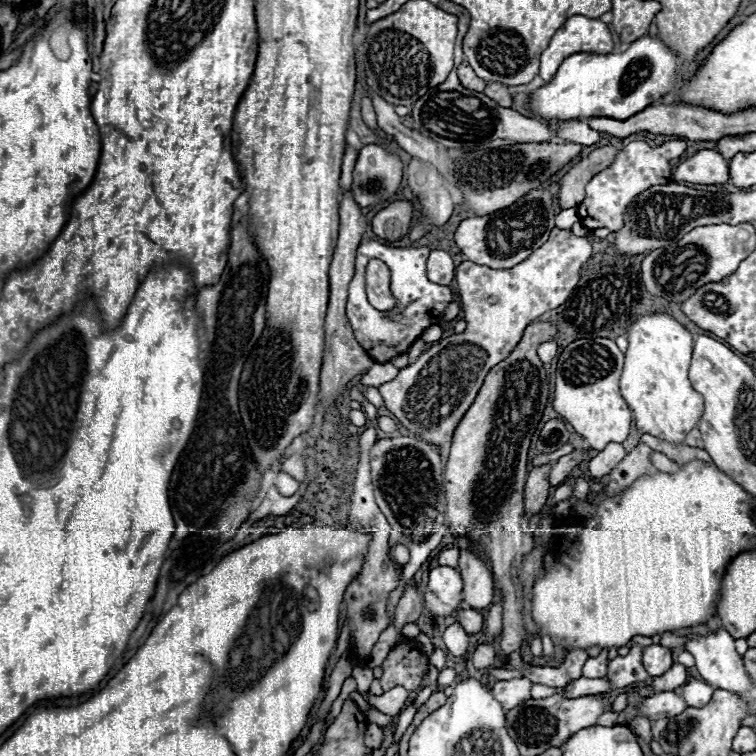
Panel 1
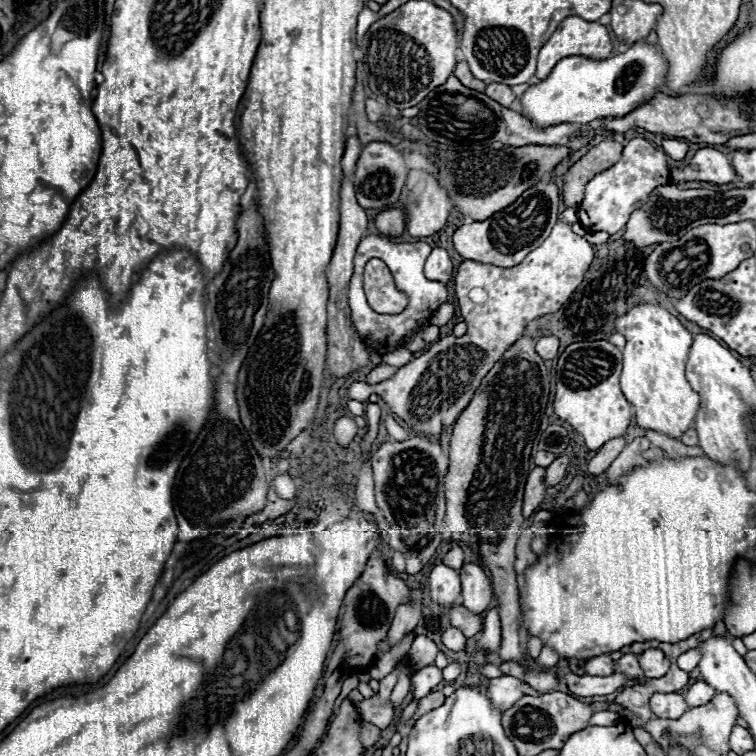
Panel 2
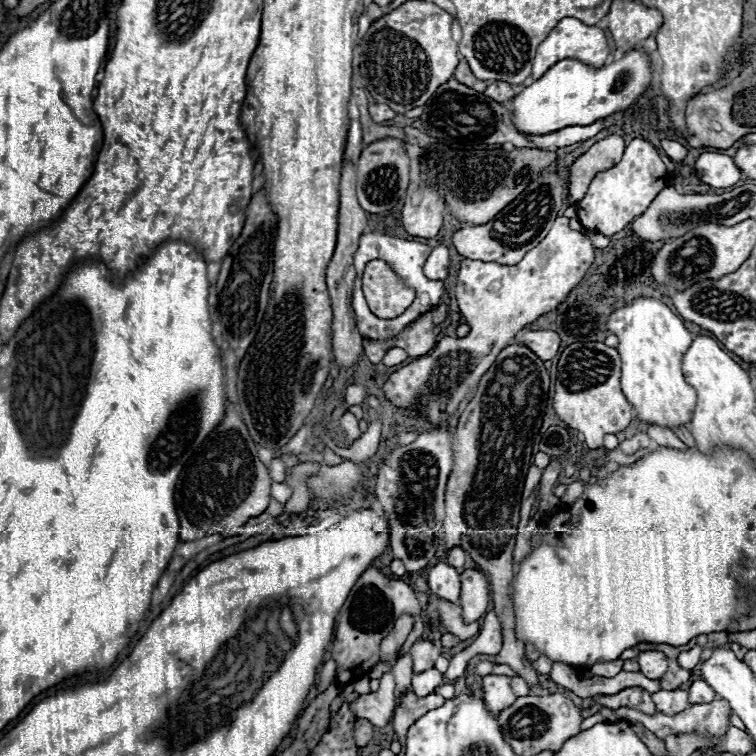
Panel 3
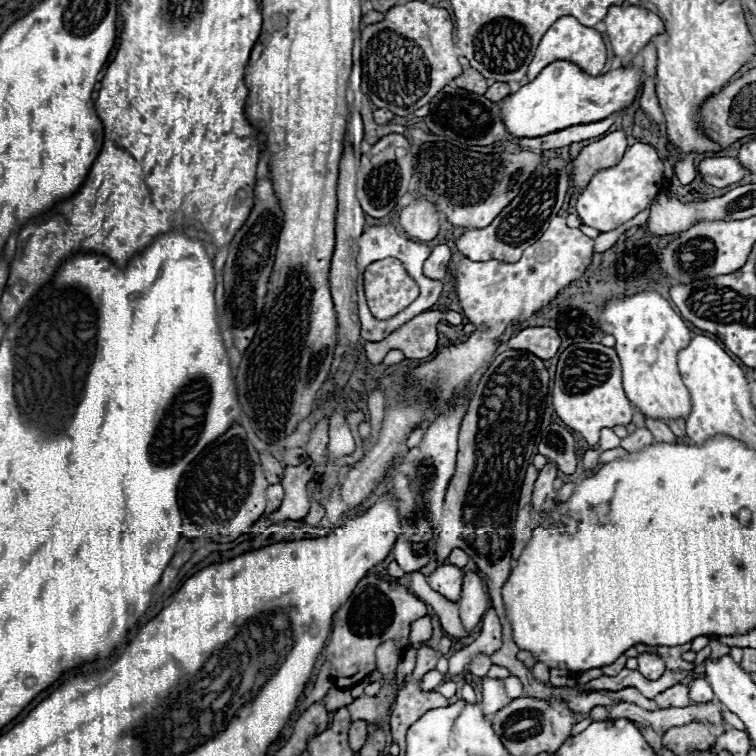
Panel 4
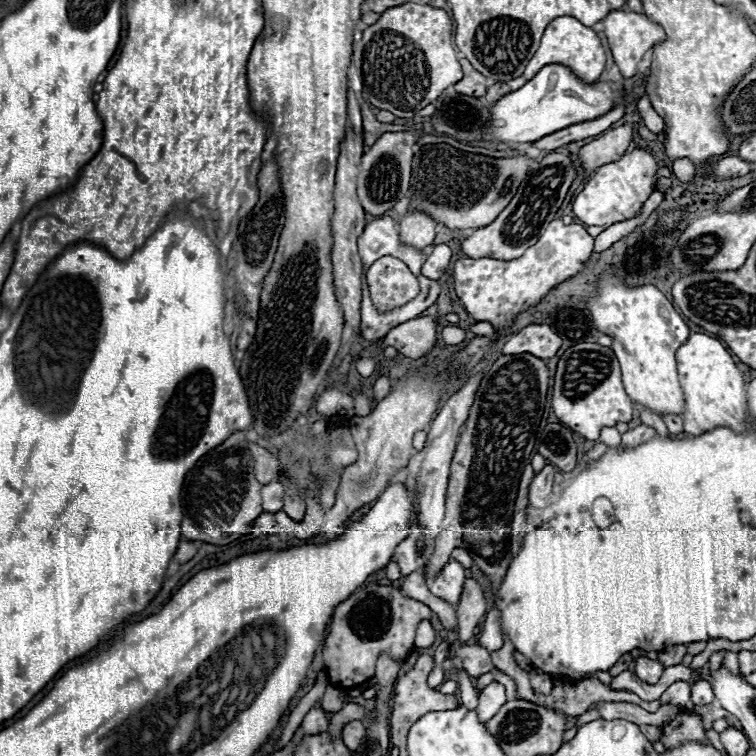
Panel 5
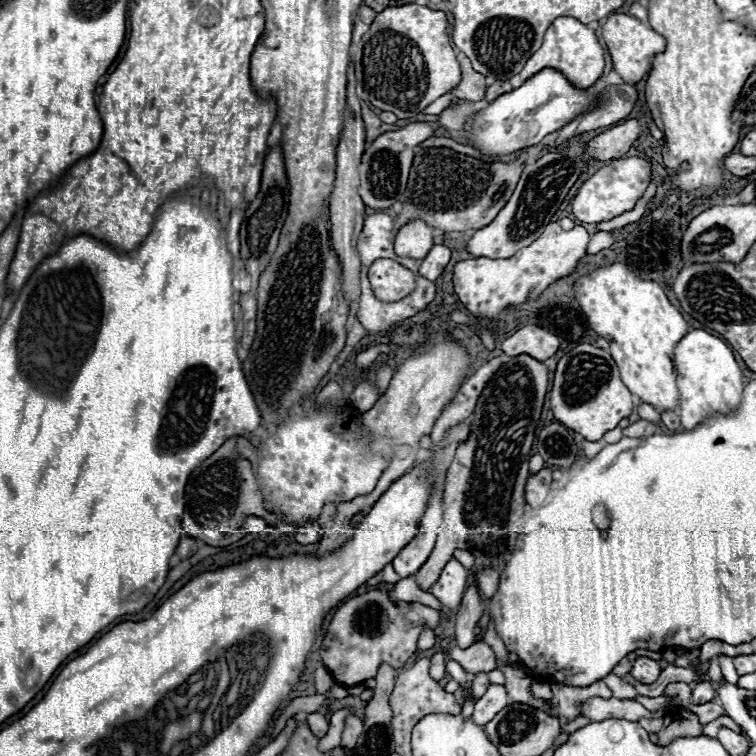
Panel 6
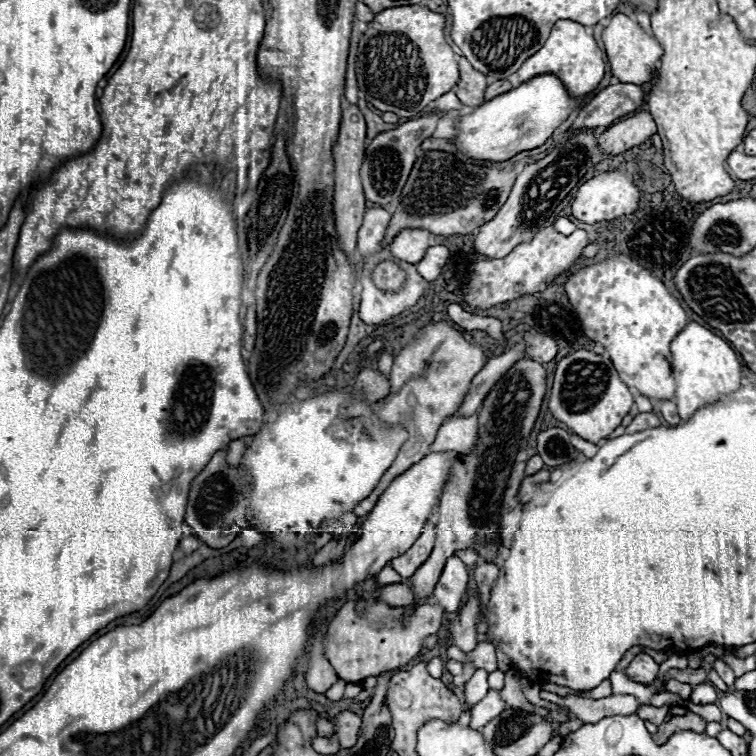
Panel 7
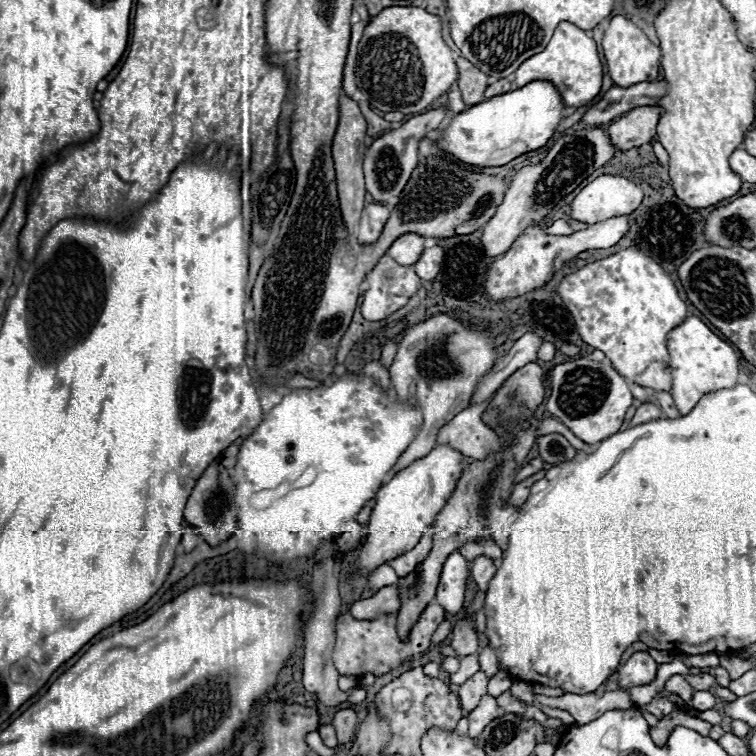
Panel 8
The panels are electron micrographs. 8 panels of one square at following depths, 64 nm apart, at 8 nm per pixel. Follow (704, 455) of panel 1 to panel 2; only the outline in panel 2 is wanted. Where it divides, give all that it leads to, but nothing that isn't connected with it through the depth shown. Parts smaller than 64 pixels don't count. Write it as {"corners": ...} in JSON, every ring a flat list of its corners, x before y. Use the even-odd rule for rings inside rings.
{"corners":[[646,430,646,438,648,438,654,446,662,448,668,456,704,456,704,452,702,452,698,446,686,446,686,444,682,444,680,440,670,438,670,436,666,436,666,434,660,434,660,432,656,432,656,430]]}

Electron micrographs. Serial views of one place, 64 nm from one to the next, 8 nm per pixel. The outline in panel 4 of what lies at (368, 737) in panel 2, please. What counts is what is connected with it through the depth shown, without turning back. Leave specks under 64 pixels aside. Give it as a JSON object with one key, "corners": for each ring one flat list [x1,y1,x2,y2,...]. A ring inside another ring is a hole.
{"corners":[[364,720,352,722,352,726,350,726,350,730,348,730,348,744,350,744,350,748,352,748,354,752,358,752,358,750,362,748,366,736,368,736,368,724,366,724]]}

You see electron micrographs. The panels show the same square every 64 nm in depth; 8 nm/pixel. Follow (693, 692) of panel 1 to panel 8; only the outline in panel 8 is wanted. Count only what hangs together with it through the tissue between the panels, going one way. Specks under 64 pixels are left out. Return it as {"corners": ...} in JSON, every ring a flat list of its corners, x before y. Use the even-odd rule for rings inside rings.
{"corners":[[696,690,694,696,692,696,690,706,696,708,696,710,712,710,716,706,716,698,708,690]]}

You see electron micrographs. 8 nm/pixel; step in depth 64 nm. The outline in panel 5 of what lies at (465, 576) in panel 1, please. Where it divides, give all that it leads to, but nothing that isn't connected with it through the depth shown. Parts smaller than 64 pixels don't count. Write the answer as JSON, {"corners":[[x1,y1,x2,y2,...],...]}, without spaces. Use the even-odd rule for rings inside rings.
{"corners":[[474,578,466,580,456,614,458,614,458,630,456,630,458,640,466,642,474,636,476,624,486,614,486,598,480,584]]}

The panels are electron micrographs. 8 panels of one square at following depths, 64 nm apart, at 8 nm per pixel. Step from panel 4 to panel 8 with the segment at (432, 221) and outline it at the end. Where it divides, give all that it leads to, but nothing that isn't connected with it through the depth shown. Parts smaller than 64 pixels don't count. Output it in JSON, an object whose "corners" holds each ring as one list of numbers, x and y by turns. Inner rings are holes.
{"corners":[[404,234,400,236,390,248,388,248,388,256,392,260,396,260,400,266,412,266,418,258,420,252,424,250,424,238,416,236,416,234]]}

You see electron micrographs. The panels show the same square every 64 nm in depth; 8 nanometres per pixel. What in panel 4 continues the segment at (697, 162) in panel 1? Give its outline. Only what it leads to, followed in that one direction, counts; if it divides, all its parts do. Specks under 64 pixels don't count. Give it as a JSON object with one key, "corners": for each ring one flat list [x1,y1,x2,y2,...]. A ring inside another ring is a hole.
{"corners":[[706,158,700,162,700,176,704,178,704,182,724,188,730,186,734,182,738,182,740,178,744,178,746,168,738,162,738,158]]}

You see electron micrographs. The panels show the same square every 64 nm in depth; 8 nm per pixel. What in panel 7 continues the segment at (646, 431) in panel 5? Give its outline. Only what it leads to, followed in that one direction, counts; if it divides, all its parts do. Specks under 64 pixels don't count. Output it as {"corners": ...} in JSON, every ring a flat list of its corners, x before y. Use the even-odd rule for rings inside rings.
{"corners":[[640,412,634,416,634,420,626,426,626,432,640,432,644,428,654,428,656,424,662,424,660,414,656,412]]}

